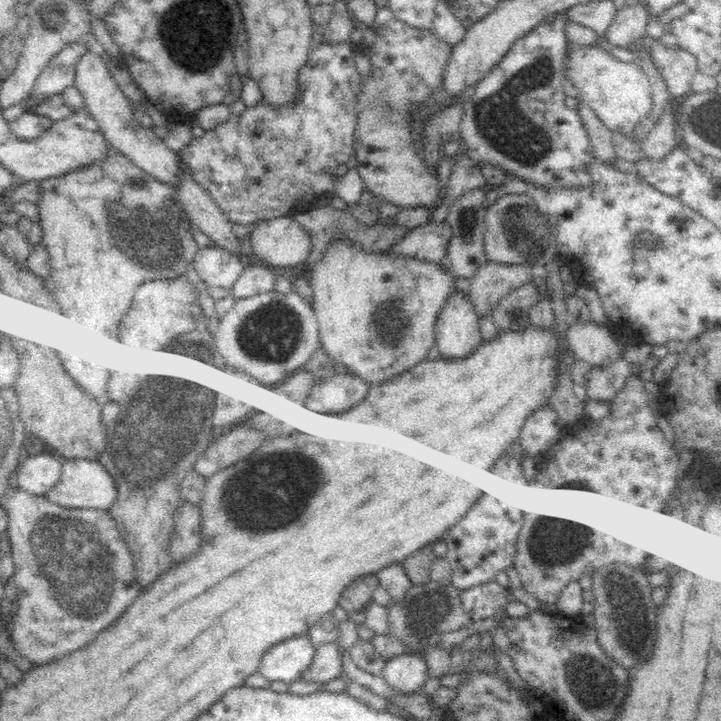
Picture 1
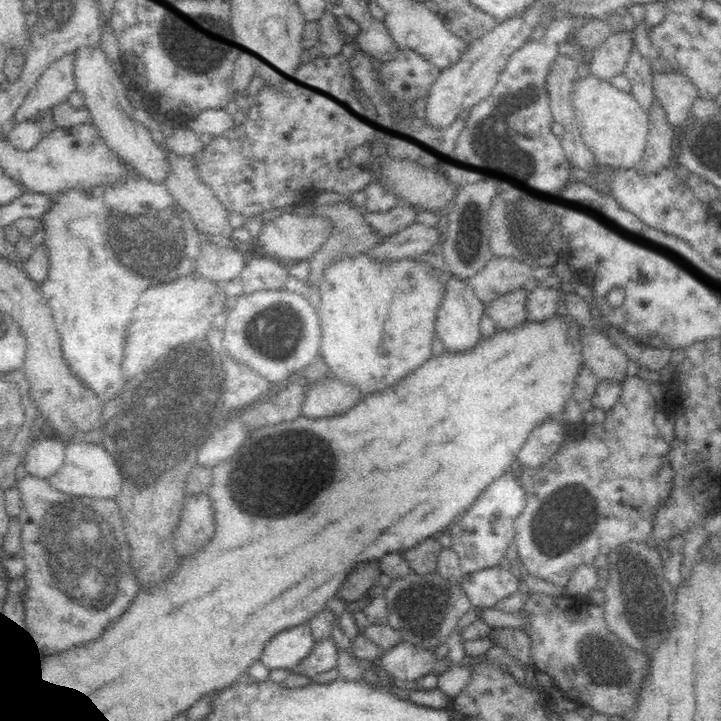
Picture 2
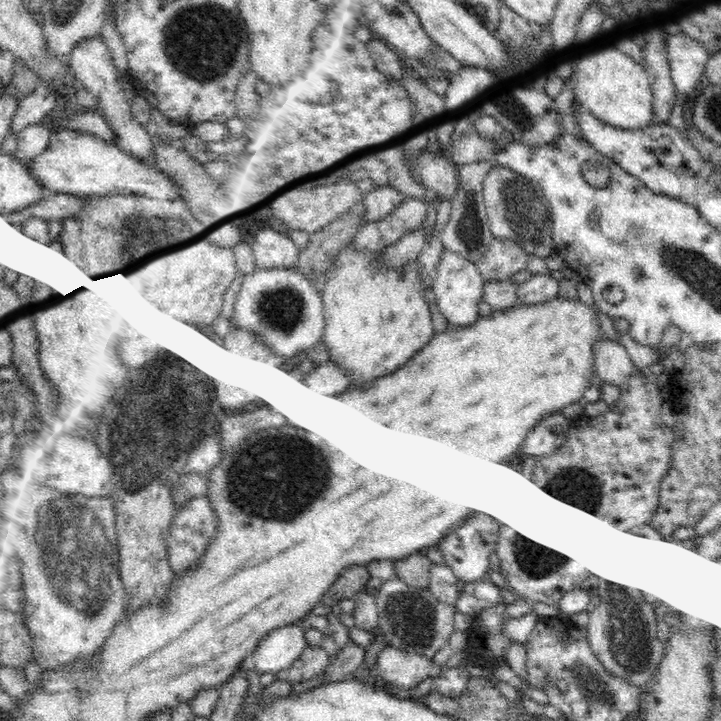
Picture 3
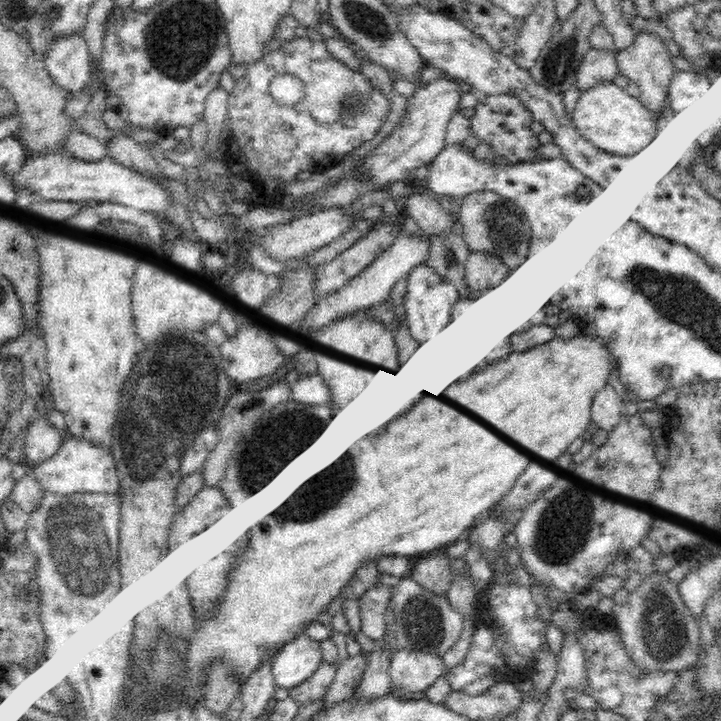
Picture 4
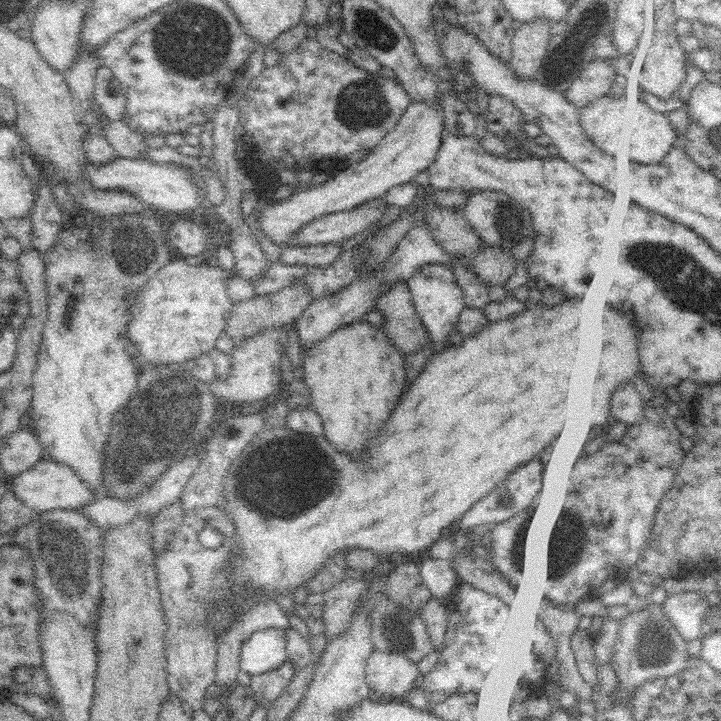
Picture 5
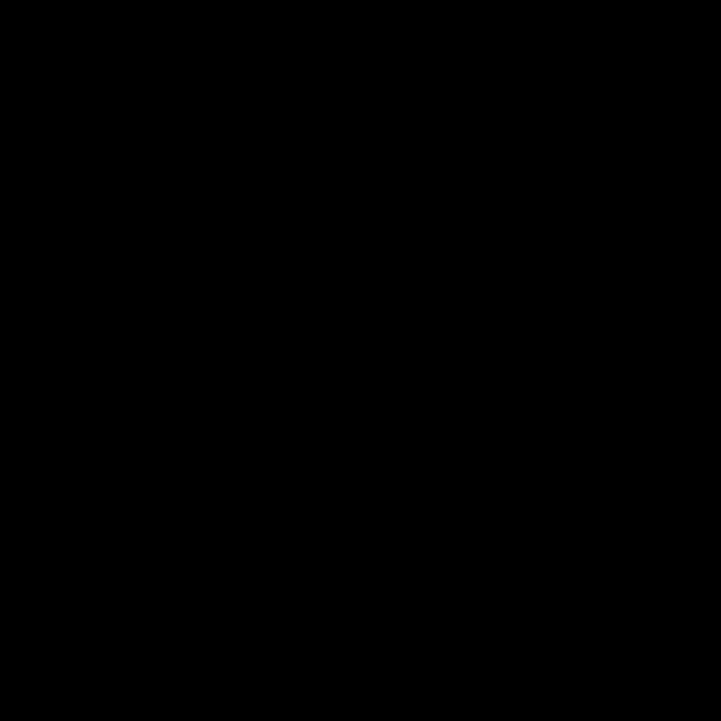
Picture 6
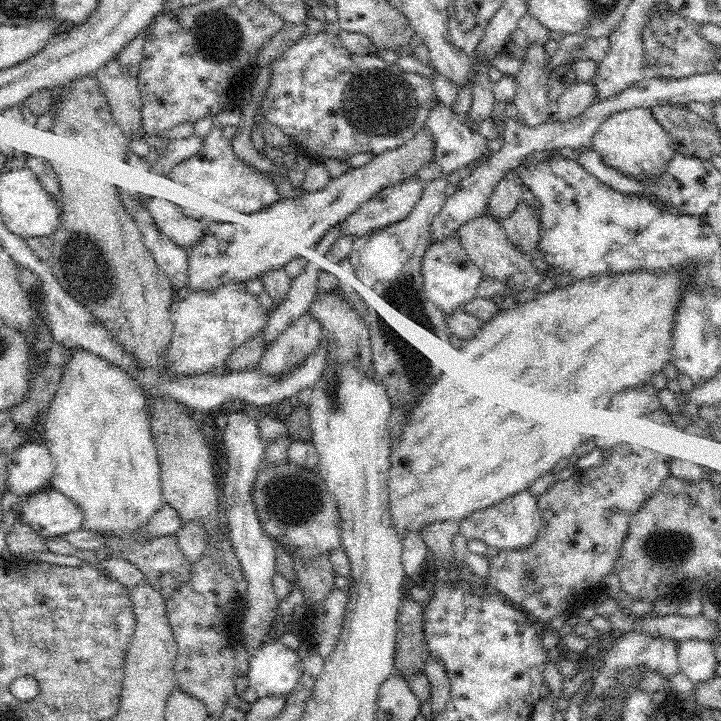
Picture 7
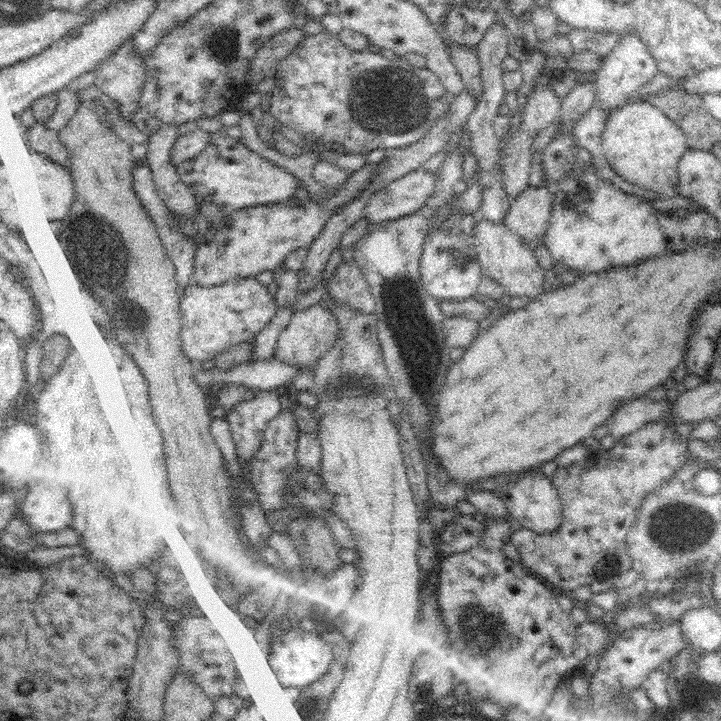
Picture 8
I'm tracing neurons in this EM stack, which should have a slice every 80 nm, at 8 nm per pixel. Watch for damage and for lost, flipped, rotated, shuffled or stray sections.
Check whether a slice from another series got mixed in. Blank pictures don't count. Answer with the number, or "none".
none

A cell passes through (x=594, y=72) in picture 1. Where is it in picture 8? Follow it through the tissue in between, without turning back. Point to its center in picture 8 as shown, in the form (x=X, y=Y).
(x=644, y=147)

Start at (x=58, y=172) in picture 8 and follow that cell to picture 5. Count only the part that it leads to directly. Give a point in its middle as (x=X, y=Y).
(x=1, y=188)

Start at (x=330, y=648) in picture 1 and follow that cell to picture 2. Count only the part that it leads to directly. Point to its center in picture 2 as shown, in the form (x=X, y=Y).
(x=323, y=656)

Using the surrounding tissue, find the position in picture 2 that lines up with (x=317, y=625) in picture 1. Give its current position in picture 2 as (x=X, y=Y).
(x=322, y=612)

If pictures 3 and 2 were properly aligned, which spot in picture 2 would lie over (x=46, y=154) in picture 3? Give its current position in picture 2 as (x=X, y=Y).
(x=38, y=154)

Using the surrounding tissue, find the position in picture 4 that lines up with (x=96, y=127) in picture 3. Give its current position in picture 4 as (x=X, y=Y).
(x=70, y=137)

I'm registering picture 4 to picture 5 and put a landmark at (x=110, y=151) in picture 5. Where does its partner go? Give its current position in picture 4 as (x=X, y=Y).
(x=105, y=157)

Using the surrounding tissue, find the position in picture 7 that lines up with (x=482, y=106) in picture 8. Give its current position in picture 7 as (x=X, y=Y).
(x=474, y=113)

